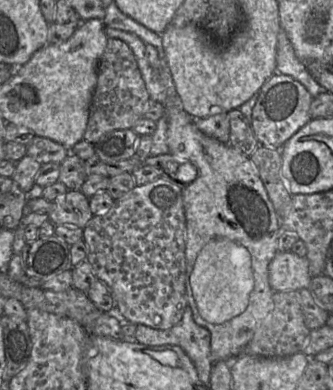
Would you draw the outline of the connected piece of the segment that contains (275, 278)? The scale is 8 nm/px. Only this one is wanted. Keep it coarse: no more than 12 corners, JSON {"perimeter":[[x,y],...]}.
{"perimeter":[[277,252],[268,267],[274,292],[308,289],[309,261]]}

